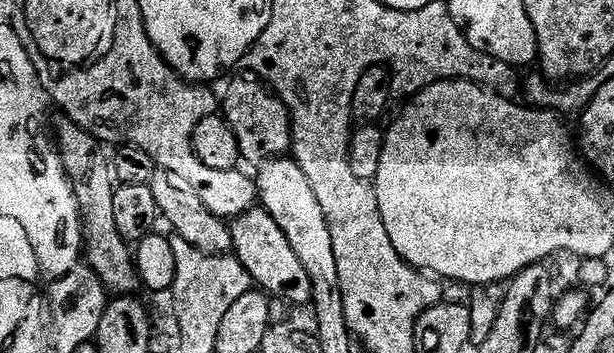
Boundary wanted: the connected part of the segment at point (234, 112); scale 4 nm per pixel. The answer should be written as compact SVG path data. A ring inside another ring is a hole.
M246 77L236 78L227 87L220 113L236 135L238 152L243 162L273 161L291 152L290 112L286 110L286 104L278 98L277 93L267 88L263 82Z

